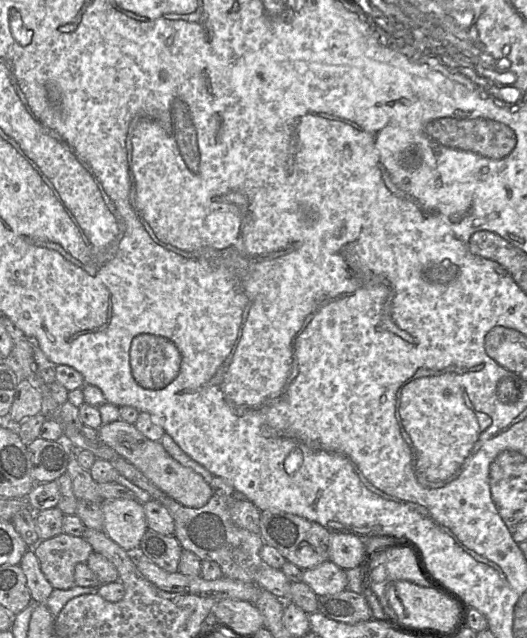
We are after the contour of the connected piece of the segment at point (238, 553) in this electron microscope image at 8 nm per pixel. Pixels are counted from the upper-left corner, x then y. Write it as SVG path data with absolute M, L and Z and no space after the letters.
M213 494L201 508L183 506L170 496L160 503L167 509L175 523L174 536L183 550L196 554L201 560L212 560L219 564L223 576L245 583L255 582L258 570L264 565L260 555L264 545L261 533L253 533L234 524L230 515L232 496Z

